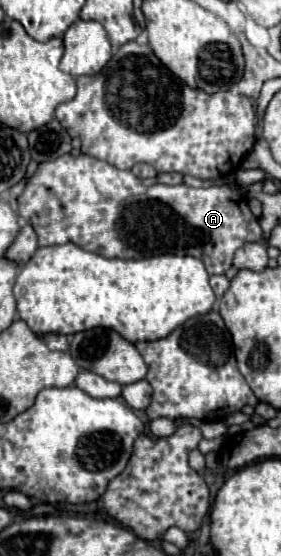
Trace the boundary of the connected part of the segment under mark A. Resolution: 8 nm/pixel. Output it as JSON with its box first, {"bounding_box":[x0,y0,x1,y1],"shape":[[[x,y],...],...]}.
{"bounding_box":[17,154,263,274],"shape":[[[63,154],[53,162],[41,162],[37,172],[29,178],[27,188],[17,198],[19,214],[33,226],[39,246],[53,246],[73,242],[83,250],[105,258],[125,258],[139,260],[159,254],[189,254],[201,258],[209,274],[225,274],[231,268],[233,254],[249,240],[261,240],[263,230],[259,220],[251,214],[247,196],[229,184],[209,186],[209,188],[191,188],[185,184],[167,186],[151,184],[143,186],[135,176],[123,176],[123,170],[81,154],[79,158]]]}

